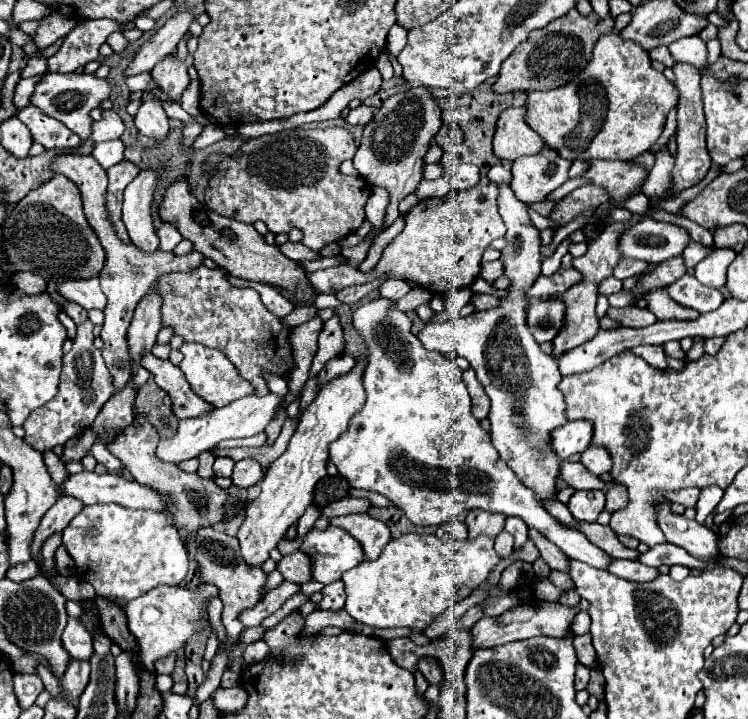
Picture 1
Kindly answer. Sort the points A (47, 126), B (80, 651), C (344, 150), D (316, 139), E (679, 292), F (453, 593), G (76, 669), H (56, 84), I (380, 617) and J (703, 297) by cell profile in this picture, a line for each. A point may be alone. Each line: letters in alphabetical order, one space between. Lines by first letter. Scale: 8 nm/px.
A
B
C D
E J
F I
G
H

